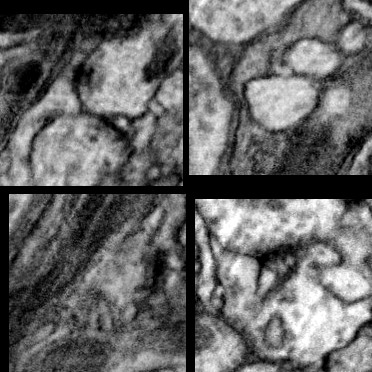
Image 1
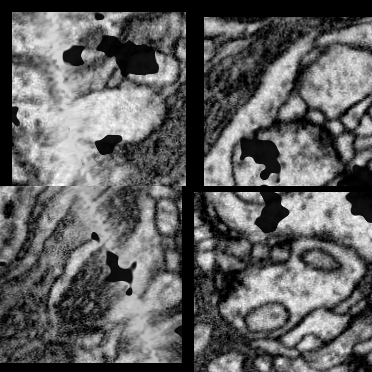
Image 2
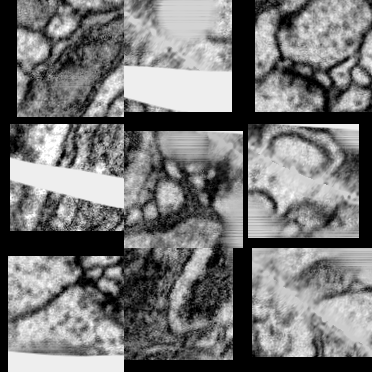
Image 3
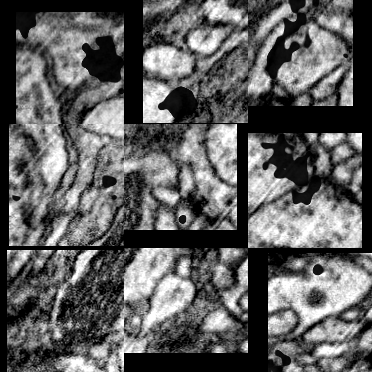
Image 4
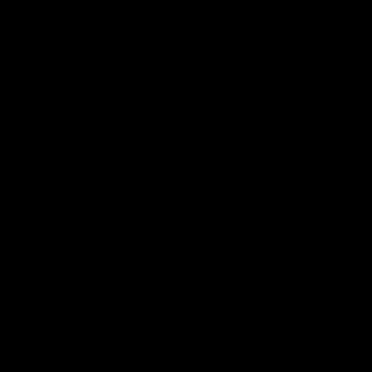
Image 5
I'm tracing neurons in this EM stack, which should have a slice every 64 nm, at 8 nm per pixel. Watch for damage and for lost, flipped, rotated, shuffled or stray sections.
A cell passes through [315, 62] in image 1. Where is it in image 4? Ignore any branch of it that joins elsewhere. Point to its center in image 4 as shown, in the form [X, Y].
[162, 60]

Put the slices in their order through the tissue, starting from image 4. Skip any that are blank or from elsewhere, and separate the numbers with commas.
4, 2, 3, 1

